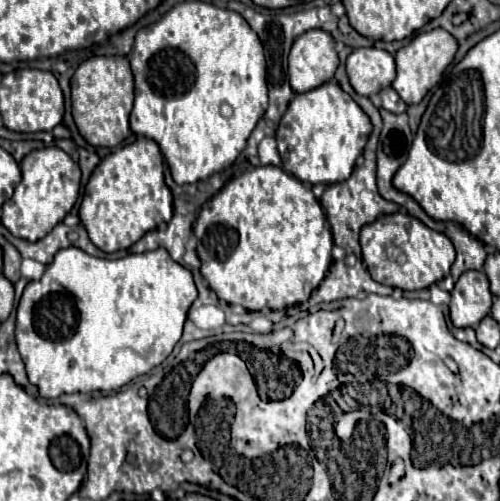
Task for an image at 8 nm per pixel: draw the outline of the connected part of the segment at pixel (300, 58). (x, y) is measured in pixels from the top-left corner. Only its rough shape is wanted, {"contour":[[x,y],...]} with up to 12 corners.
{"contour":[[323,30],[301,34],[289,52],[295,92],[329,82],[339,66]]}

